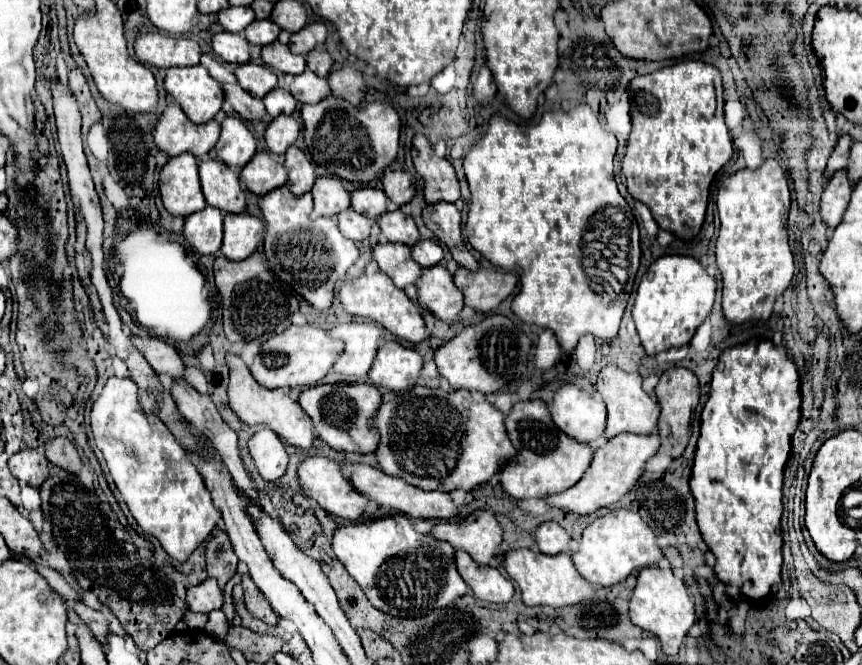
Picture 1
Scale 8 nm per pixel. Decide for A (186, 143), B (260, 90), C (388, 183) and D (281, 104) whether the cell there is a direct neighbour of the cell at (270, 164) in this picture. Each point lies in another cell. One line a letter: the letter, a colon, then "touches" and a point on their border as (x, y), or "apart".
A: apart
B: apart
C: apart
D: apart

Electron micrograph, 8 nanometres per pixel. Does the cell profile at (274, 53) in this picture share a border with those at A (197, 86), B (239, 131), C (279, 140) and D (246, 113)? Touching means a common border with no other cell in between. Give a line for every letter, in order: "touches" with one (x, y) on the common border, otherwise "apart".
A: apart
B: apart
C: apart
D: apart

